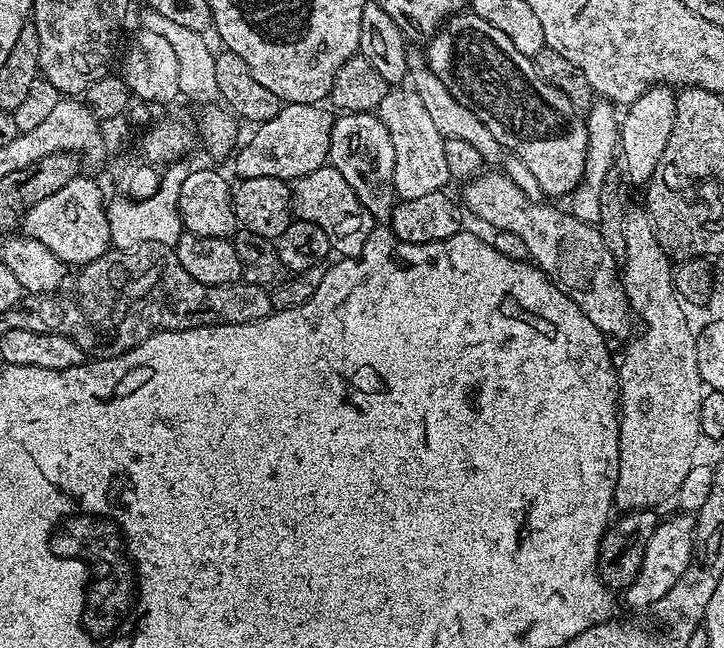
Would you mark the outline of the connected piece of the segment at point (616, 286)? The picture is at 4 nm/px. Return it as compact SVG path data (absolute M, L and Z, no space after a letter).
M485 171L475 180L469 180L463 185L463 207L469 213L472 211L482 223L489 224L490 229L506 231L509 237L526 242L526 250L531 263L542 269L552 284L558 286L558 290L562 290L562 294L569 296L580 307L582 314L586 314L586 318L590 318L590 322L594 322L594 326L598 326L598 330L604 333L605 337L613 338L612 336L624 335L627 337L633 331L631 328L632 320L634 324L634 313L628 304L627 294L624 292L624 281L618 268L616 272L616 260L612 257L612 252L608 249L603 234L599 232L601 229L580 221L563 207L562 209L551 208L548 205L551 203L526 198L526 194L522 194L522 190L518 190L518 186L514 186L514 182L509 176L503 175L499 171L496 171L497 173L487 172Z

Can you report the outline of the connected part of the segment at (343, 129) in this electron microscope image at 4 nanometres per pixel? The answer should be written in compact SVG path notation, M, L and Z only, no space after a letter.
M344 112L333 119L328 164L338 170L342 178L346 178L354 194L358 194L358 202L362 202L377 225L387 225L392 219L392 170L388 166L380 168L380 148L388 150L391 147L390 134L379 115L371 112Z

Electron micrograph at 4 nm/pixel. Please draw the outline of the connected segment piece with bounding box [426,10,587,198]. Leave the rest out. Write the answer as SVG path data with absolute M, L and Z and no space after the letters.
M471 10L458 12L450 19L444 21L436 29L432 40L426 47L428 68L434 70L438 82L450 90L450 94L466 110L470 110L494 134L501 149L505 153L517 156L534 174L538 186L542 186L545 197L567 197L579 184L583 176L583 167L587 160L587 126L585 117L571 104L570 99L552 85L548 85L536 73L533 57L522 54L522 50L514 47L514 42L502 34L490 22L478 18Z

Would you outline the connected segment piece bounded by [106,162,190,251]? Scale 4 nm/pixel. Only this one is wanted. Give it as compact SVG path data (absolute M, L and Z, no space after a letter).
M177 162L164 168L159 177L160 184L157 190L145 200L119 198L120 200L109 199L107 201L106 207L113 249L128 251L134 246L146 242L162 242L173 246L178 243L182 235L178 198L182 194L182 182L186 182L190 171L189 165L184 164L186 163Z

